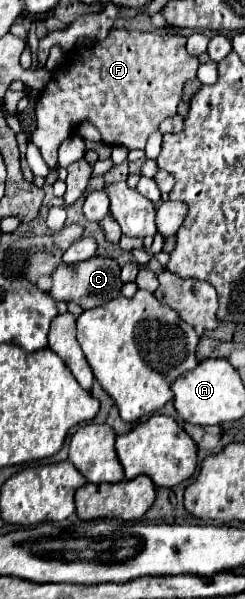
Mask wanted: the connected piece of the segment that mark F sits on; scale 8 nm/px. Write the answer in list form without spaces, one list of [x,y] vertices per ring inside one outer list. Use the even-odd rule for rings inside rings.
[[[114,28],[108,34],[108,38],[94,44],[94,48],[84,50],[84,54],[80,54],[80,60],[76,64],[66,62],[60,66],[60,70],[54,70],[52,80],[40,92],[40,98],[36,104],[38,126],[30,140],[40,148],[42,158],[50,168],[56,168],[58,164],[56,162],[58,146],[70,134],[76,132],[82,120],[92,120],[98,126],[102,140],[110,146],[126,146],[128,150],[144,148],[148,136],[158,130],[160,122],[176,114],[178,102],[182,98],[182,88],[188,80],[196,78],[196,70],[198,70],[198,58],[186,52],[184,34],[166,32],[166,30],[138,32],[138,30]]]

